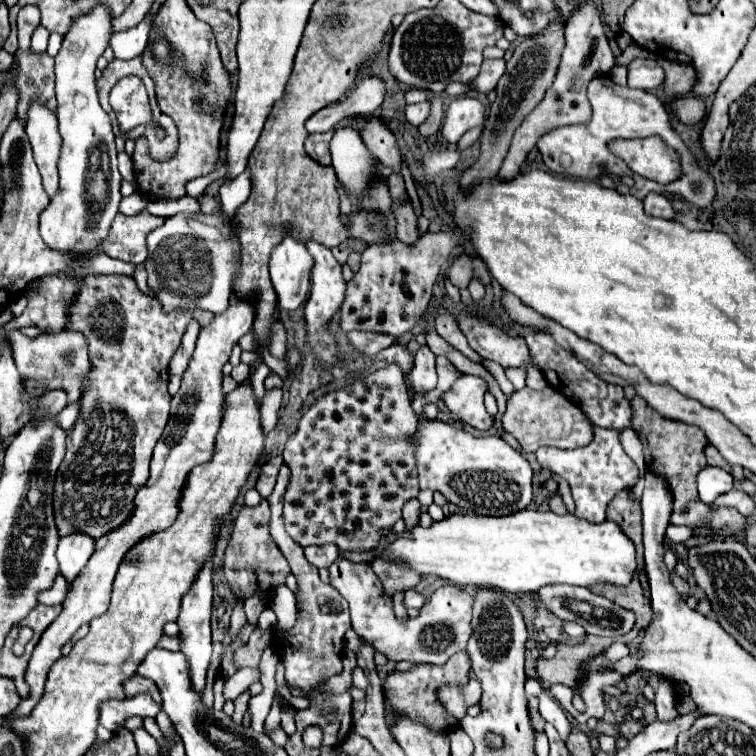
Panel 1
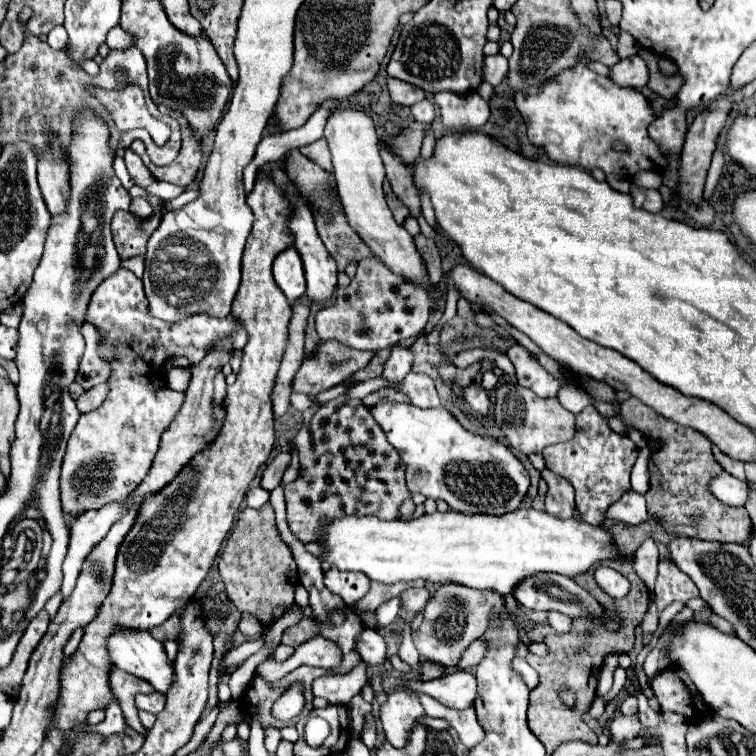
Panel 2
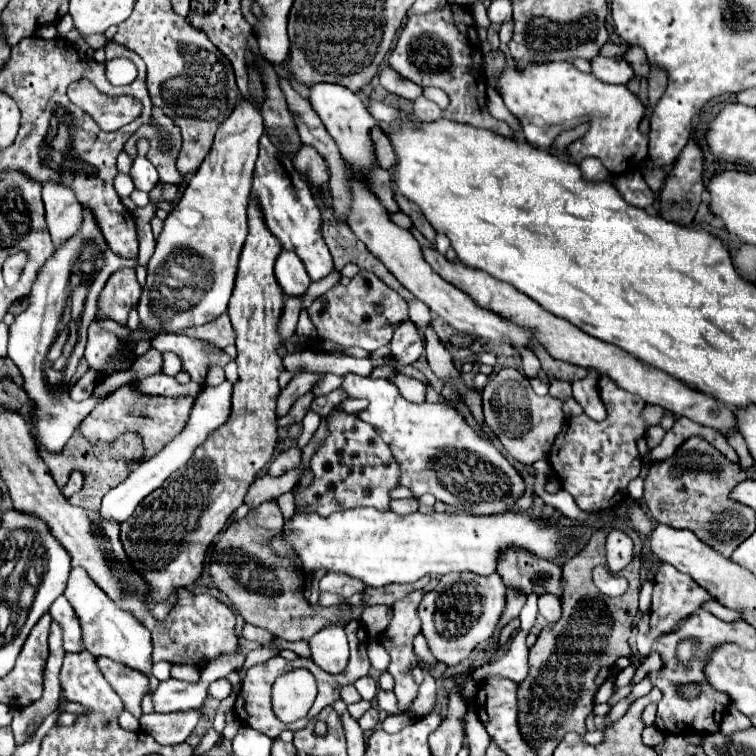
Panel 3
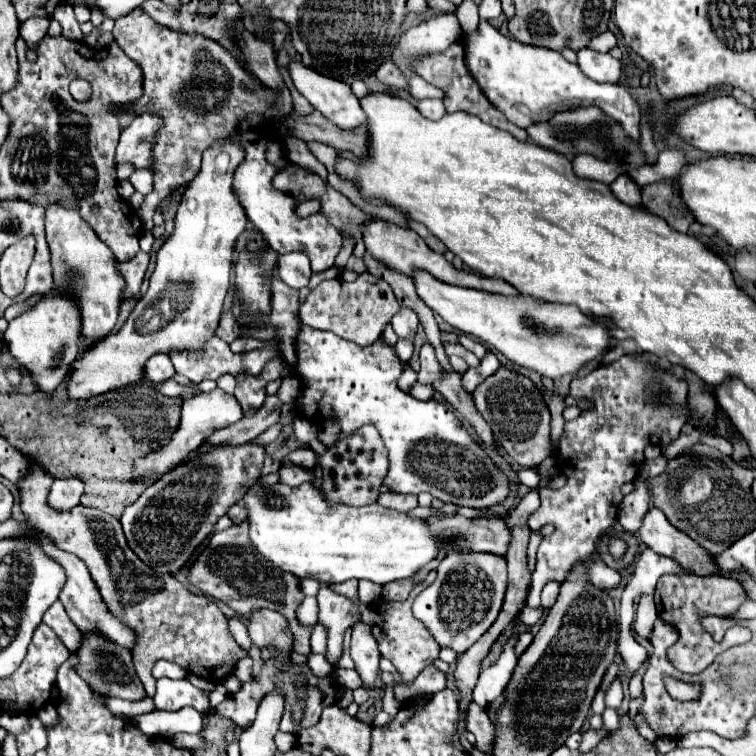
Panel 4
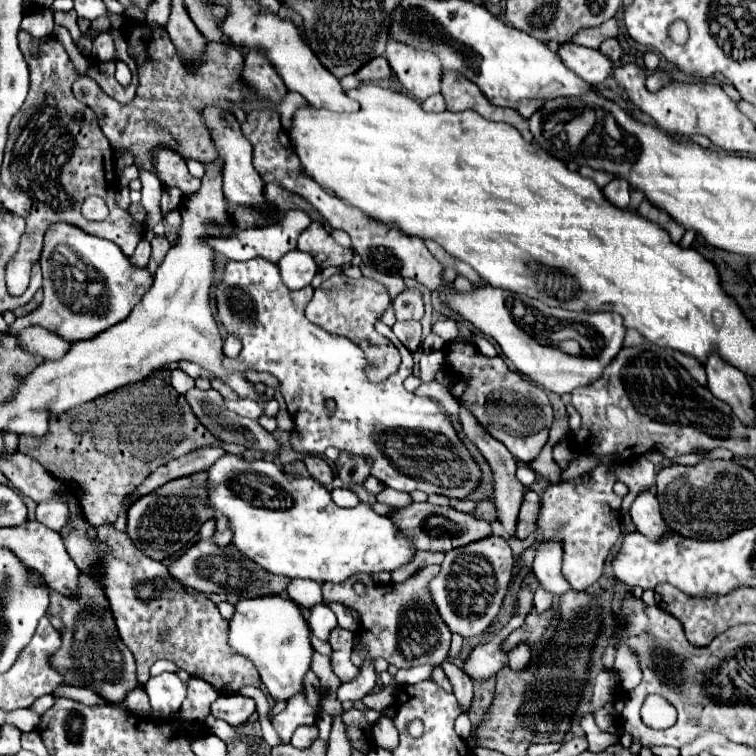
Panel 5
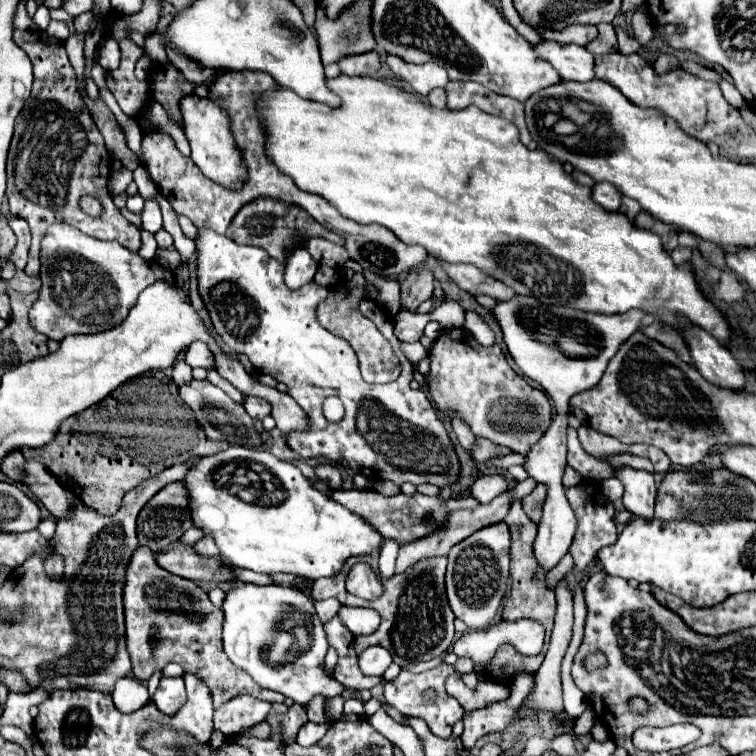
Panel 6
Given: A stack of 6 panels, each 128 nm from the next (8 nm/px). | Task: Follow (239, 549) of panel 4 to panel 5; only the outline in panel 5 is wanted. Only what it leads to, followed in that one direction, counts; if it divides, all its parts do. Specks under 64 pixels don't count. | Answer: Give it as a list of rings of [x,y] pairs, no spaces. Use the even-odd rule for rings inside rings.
[[[206,538],[196,542],[182,558],[170,564],[170,574],[182,582],[186,588],[198,590],[202,594],[236,594],[238,600],[242,598],[256,598],[256,596],[268,596],[268,594],[278,594],[278,596],[288,596],[286,588],[290,584],[288,578],[284,576],[272,576],[270,572],[264,572],[258,564],[252,564],[246,556],[240,556],[232,544],[220,548],[214,540]]]

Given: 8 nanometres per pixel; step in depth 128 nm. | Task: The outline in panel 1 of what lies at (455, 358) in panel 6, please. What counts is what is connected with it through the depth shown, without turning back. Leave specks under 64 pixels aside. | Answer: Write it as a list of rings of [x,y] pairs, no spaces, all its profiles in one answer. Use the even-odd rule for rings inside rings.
[[[522,388],[516,390],[508,398],[508,408],[502,416],[502,426],[508,430],[522,446],[524,452],[536,452],[540,446],[556,446],[556,448],[580,448],[592,442],[592,424],[586,420],[584,412],[572,404],[560,392],[546,388],[546,390],[532,390]]]

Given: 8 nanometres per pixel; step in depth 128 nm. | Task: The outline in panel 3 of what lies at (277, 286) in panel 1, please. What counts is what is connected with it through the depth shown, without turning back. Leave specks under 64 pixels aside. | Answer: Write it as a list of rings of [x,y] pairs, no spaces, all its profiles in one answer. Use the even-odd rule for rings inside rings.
[[[282,250],[282,254],[276,258],[274,274],[286,296],[302,296],[310,286],[306,268],[294,252]]]

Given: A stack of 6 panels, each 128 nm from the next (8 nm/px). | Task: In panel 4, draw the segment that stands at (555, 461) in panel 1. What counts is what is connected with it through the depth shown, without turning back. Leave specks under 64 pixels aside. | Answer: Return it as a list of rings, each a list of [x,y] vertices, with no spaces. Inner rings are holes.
[[[622,356],[620,360],[612,362],[610,366],[600,366],[594,372],[590,372],[584,378],[574,378],[572,380],[572,396],[582,396],[594,400],[594,410],[582,412],[576,420],[566,422],[564,426],[564,436],[558,442],[558,452],[556,452],[556,462],[558,470],[566,476],[566,486],[560,490],[540,490],[540,508],[528,518],[530,530],[536,530],[538,526],[544,524],[554,524],[556,530],[554,534],[546,536],[538,548],[538,562],[536,570],[532,574],[532,586],[530,594],[526,600],[526,606],[538,608],[540,606],[540,592],[548,580],[564,580],[572,566],[578,560],[586,560],[588,556],[592,562],[588,564],[588,578],[596,588],[616,588],[620,584],[620,574],[612,568],[608,568],[600,558],[594,558],[596,554],[596,542],[600,534],[604,534],[614,522],[616,522],[616,512],[618,504],[622,502],[622,484],[632,482],[638,476],[640,464],[644,462],[644,446],[656,444],[656,446],[666,446],[670,444],[678,434],[680,428],[688,422],[690,412],[688,412],[688,386],[686,382],[674,378],[670,372],[658,368],[656,364],[650,362],[650,356]],[[520,628],[506,644],[504,652],[500,654],[500,658],[496,660],[496,664],[484,668],[480,672],[480,678],[478,678],[478,684],[474,688],[474,702],[482,708],[486,708],[488,702],[492,702],[494,698],[498,698],[498,694],[502,694],[502,690],[506,688],[508,684],[508,678],[512,678],[512,672],[516,668],[516,662],[518,662],[518,656],[514,652],[514,646],[520,638],[520,634],[524,632],[524,628]]]

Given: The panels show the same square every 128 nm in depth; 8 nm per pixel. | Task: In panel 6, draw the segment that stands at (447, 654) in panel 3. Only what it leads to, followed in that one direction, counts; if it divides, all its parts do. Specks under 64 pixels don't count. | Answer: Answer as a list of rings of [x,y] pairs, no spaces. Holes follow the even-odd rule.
[[[504,522],[486,526],[466,540],[458,542],[448,554],[446,568],[446,596],[448,604],[458,620],[462,620],[470,630],[484,630],[496,616],[500,602],[506,594],[508,584],[508,550],[510,532]]]

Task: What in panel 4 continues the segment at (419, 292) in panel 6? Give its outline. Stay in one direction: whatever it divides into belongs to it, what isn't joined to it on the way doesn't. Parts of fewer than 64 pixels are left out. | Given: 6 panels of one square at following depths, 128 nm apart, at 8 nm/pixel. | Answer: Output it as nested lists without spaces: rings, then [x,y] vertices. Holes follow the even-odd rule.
[[[400,308],[400,312],[392,318],[392,328],[398,334],[398,338],[414,340],[414,334],[418,328],[418,316],[408,308]]]

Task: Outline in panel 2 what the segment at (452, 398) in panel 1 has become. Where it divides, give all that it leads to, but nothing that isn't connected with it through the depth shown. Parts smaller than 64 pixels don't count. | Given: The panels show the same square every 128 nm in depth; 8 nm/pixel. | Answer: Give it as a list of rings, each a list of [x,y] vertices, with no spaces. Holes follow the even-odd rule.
[[[472,384],[462,390],[462,398],[470,404],[476,416],[488,416],[490,414],[491,399],[487,391],[480,384]]]

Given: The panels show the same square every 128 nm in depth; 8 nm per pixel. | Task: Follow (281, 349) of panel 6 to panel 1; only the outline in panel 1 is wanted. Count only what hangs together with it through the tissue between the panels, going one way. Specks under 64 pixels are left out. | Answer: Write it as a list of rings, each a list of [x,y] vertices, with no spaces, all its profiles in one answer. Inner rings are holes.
[[[424,420],[412,438],[416,442],[416,464],[420,476],[420,490],[440,490],[446,500],[472,514],[508,516],[524,510],[532,500],[532,468],[528,460],[508,446],[500,436],[472,436],[462,428],[454,428],[440,420]]]

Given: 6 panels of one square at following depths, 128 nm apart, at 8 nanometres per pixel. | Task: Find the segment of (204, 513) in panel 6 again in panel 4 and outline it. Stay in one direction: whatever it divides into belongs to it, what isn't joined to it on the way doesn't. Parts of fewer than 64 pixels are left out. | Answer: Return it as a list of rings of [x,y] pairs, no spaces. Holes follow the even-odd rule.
[[[254,484],[246,492],[244,500],[248,506],[250,542],[260,550],[260,554],[268,558],[280,570],[292,572],[298,578],[314,578],[320,584],[334,584],[334,582],[346,582],[350,578],[356,578],[356,580],[364,578],[364,580],[384,586],[392,580],[414,576],[420,568],[424,568],[428,562],[438,558],[442,550],[444,552],[466,550],[464,546],[456,544],[456,540],[444,542],[442,538],[432,536],[426,520],[410,518],[408,514],[388,510],[380,504],[370,504],[370,506],[360,506],[360,508],[338,504],[330,508],[322,492],[312,484],[302,484],[298,488],[290,488],[290,486],[262,488],[260,484]]]

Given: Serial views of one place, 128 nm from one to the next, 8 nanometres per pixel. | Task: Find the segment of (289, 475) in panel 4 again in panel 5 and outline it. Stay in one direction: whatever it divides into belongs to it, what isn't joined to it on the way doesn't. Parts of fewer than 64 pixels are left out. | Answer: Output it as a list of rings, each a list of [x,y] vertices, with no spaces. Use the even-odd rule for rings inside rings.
[[[192,388],[190,392],[186,392],[186,400],[188,400],[188,404],[192,406],[194,414],[198,416],[198,420],[200,420],[214,436],[218,436],[222,442],[236,442],[236,444],[246,446],[248,450],[262,450],[262,452],[272,452],[272,454],[278,454],[278,452],[280,452],[280,444],[272,438],[272,434],[270,434],[268,430],[264,430],[264,428],[258,424],[258,420],[242,418],[242,416],[236,416],[234,412],[224,412],[220,392],[216,392],[216,390],[204,392],[204,390]]]

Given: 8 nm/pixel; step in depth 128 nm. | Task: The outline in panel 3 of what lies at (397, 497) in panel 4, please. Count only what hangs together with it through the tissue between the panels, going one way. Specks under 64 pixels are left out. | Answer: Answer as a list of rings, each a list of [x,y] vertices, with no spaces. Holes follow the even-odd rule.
[[[412,498],[412,500],[392,500],[390,510],[396,512],[396,514],[412,514],[412,512],[418,510],[418,500],[416,498]]]

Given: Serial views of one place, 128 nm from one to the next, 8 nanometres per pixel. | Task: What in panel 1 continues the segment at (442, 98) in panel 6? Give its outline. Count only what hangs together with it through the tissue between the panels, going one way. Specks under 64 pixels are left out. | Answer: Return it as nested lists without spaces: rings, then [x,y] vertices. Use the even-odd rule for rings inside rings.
[[[420,102],[420,104],[408,104],[406,106],[406,120],[414,128],[418,128],[420,124],[424,124],[428,116],[430,116],[430,102]]]

